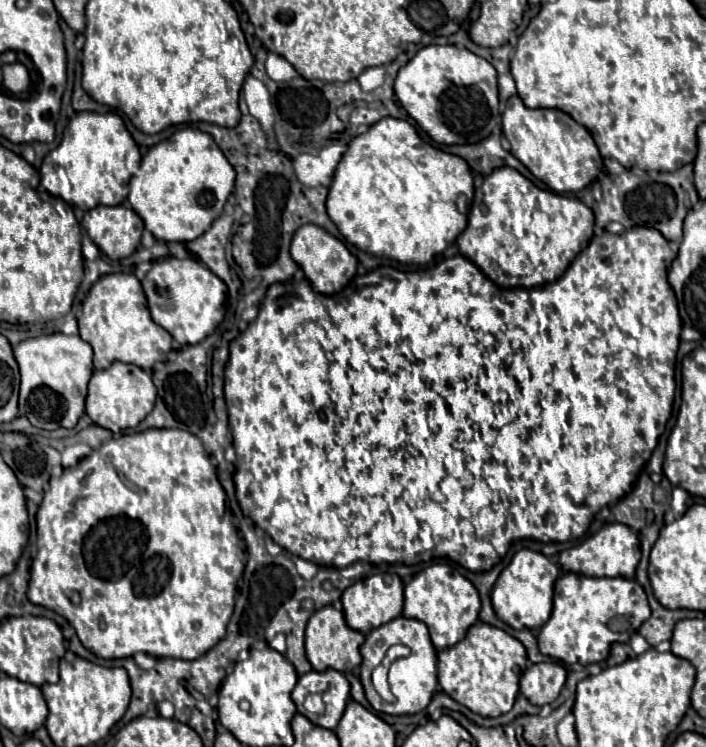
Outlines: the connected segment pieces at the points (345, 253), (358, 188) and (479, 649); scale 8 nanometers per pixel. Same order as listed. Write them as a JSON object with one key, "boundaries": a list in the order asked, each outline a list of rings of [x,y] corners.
{"boundaries":[[[[305,225],[295,231],[291,243],[291,257],[303,269],[313,291],[321,295],[341,293],[351,283],[357,271],[357,259],[349,253],[349,249],[337,237],[329,235],[325,229],[317,225]]],[[[385,117],[381,121],[377,121],[375,125],[369,127],[367,133],[363,135],[357,135],[347,151],[343,153],[339,165],[337,165],[337,171],[333,175],[333,181],[331,181],[331,187],[329,187],[329,195],[327,195],[327,215],[329,219],[337,225],[339,233],[355,247],[359,247],[361,251],[369,253],[369,255],[375,255],[375,257],[387,257],[387,259],[393,259],[393,261],[399,261],[399,263],[407,263],[407,265],[425,265],[429,263],[435,255],[441,255],[449,243],[453,243],[457,239],[457,235],[465,229],[465,223],[467,223],[467,213],[469,213],[469,207],[471,207],[471,199],[473,199],[473,179],[471,179],[471,171],[469,171],[469,165],[463,161],[463,159],[457,159],[457,155],[451,155],[451,153],[445,153],[441,149],[435,149],[431,147],[429,143],[425,143],[415,127],[407,121],[401,121],[401,119],[393,119],[393,117]]],[[[477,621],[469,627],[465,639],[437,653],[437,671],[441,689],[481,717],[499,717],[511,711],[519,695],[519,675],[527,667],[525,647],[493,625]]]]}

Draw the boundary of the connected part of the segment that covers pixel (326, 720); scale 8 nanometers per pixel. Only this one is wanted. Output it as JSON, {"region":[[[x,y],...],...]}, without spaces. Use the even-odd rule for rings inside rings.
{"region":[[[309,671],[303,677],[299,677],[291,697],[293,697],[299,713],[303,713],[311,723],[325,727],[325,729],[335,729],[345,711],[345,705],[349,701],[349,681],[339,671],[325,671],[325,673]],[[309,693],[323,695],[323,701],[325,701],[323,715],[309,715],[303,709],[303,701]]]}

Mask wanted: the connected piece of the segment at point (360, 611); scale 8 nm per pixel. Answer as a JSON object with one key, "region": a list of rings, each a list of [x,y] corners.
{"region":[[[376,574],[361,579],[343,591],[343,613],[345,621],[351,629],[367,635],[371,629],[389,623],[391,619],[401,615],[403,609],[403,582],[396,574]]]}

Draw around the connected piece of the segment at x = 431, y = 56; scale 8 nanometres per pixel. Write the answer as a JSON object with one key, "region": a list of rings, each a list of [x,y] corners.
{"region":[[[427,45],[399,69],[395,95],[417,125],[439,145],[473,145],[487,139],[499,125],[499,91],[495,67],[455,45]]]}

